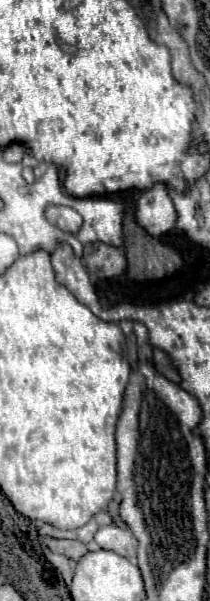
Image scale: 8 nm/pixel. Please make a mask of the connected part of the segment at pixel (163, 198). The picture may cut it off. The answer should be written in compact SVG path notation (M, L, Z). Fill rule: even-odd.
M154 185L144 191L136 203L136 221L144 231L152 237L160 237L174 227L176 209L168 197L168 189L164 185Z

